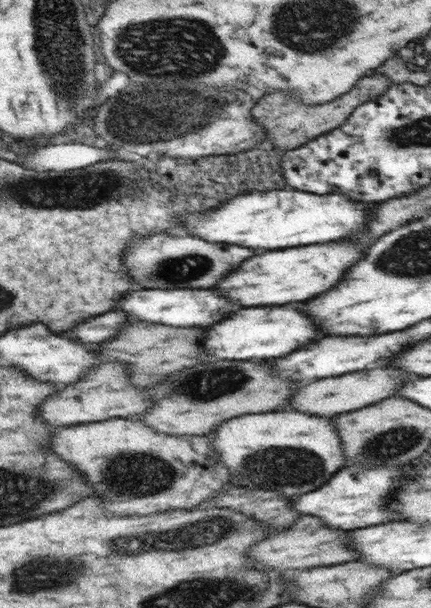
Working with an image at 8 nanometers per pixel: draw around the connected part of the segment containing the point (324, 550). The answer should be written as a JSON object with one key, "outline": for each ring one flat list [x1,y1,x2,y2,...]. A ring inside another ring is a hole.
{"outline":[[301,515,290,527,278,529,266,539,251,545,249,558,277,570,287,568,313,568,313,566,338,565,358,558,359,553,350,548,350,534,347,530,329,528,316,516]]}

